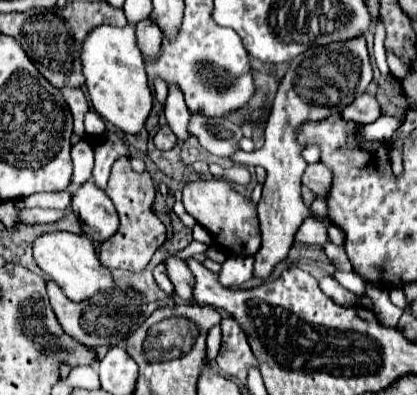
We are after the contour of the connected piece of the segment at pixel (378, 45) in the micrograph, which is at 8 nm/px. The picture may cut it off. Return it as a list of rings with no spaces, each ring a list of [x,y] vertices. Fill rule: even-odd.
[[[377,17],[376,30],[374,37],[374,57],[376,64],[382,75],[390,74],[390,70],[386,61],[386,51],[384,49],[385,29],[382,21]]]

